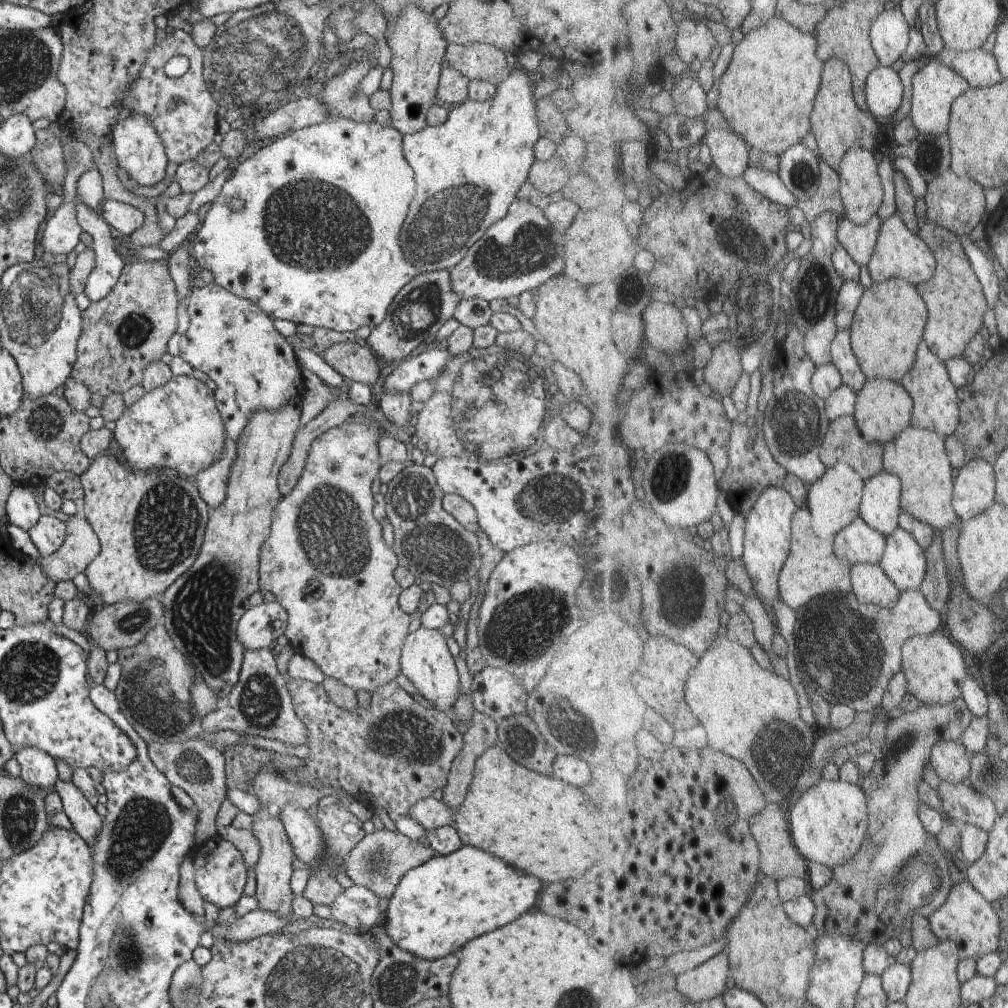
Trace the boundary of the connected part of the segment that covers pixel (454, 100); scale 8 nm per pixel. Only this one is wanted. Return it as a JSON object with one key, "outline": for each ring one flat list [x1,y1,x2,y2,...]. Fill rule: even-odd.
{"outline":[[453,66,443,68,436,89,438,103,450,107,463,103,468,98,468,86,470,80]]}

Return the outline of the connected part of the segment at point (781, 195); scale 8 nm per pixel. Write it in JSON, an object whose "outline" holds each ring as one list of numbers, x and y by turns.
{"outline":[[762,166,751,167,745,174,748,182,776,202,784,204,789,207,793,207,800,204,800,198,790,190,790,187,781,174,774,172,774,170,768,170,768,168,762,168]]}

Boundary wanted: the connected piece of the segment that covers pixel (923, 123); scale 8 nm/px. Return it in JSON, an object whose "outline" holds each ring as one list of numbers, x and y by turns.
{"outline":[[934,59,926,68,923,68,915,78,914,110,912,117,916,126,926,134,942,136,951,129,953,110,956,100,963,97,973,84,959,70,946,66,940,60]]}

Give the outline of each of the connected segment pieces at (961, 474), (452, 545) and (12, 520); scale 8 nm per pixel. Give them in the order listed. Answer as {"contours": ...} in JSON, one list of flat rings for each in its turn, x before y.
{"contours":[[[976,459,958,471,954,504,966,522,997,503,999,476,995,463]],[[416,463,405,466,397,475,391,478,385,493,385,510,387,518,394,529,394,554,398,557,399,566,408,568,420,582,431,582,432,587,450,587,456,581,469,581,478,574,482,566,478,537,475,533,466,530,453,516,450,516,443,507,445,494,438,486,433,470,425,465]],[[14,484,6,503,6,517,9,524,22,530,30,530,42,516,39,503,31,485]]]}

